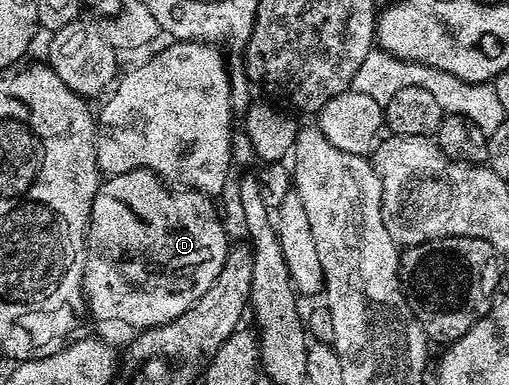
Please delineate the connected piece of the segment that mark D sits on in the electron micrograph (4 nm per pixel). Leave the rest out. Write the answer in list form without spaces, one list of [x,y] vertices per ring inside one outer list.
[[[131,170],[128,173],[114,174],[105,177],[101,181],[98,192],[92,201],[92,211],[88,217],[88,228],[86,231],[86,241],[84,251],[86,260],[84,261],[84,296],[86,299],[86,310],[89,315],[93,314],[100,322],[125,322],[128,326],[140,326],[136,328],[151,328],[161,326],[186,312],[201,298],[214,284],[214,280],[222,272],[222,264],[228,255],[230,239],[227,229],[222,221],[221,215],[212,207],[213,199],[207,194],[202,194],[198,190],[187,188],[173,188],[165,182],[160,175],[153,170]]]

